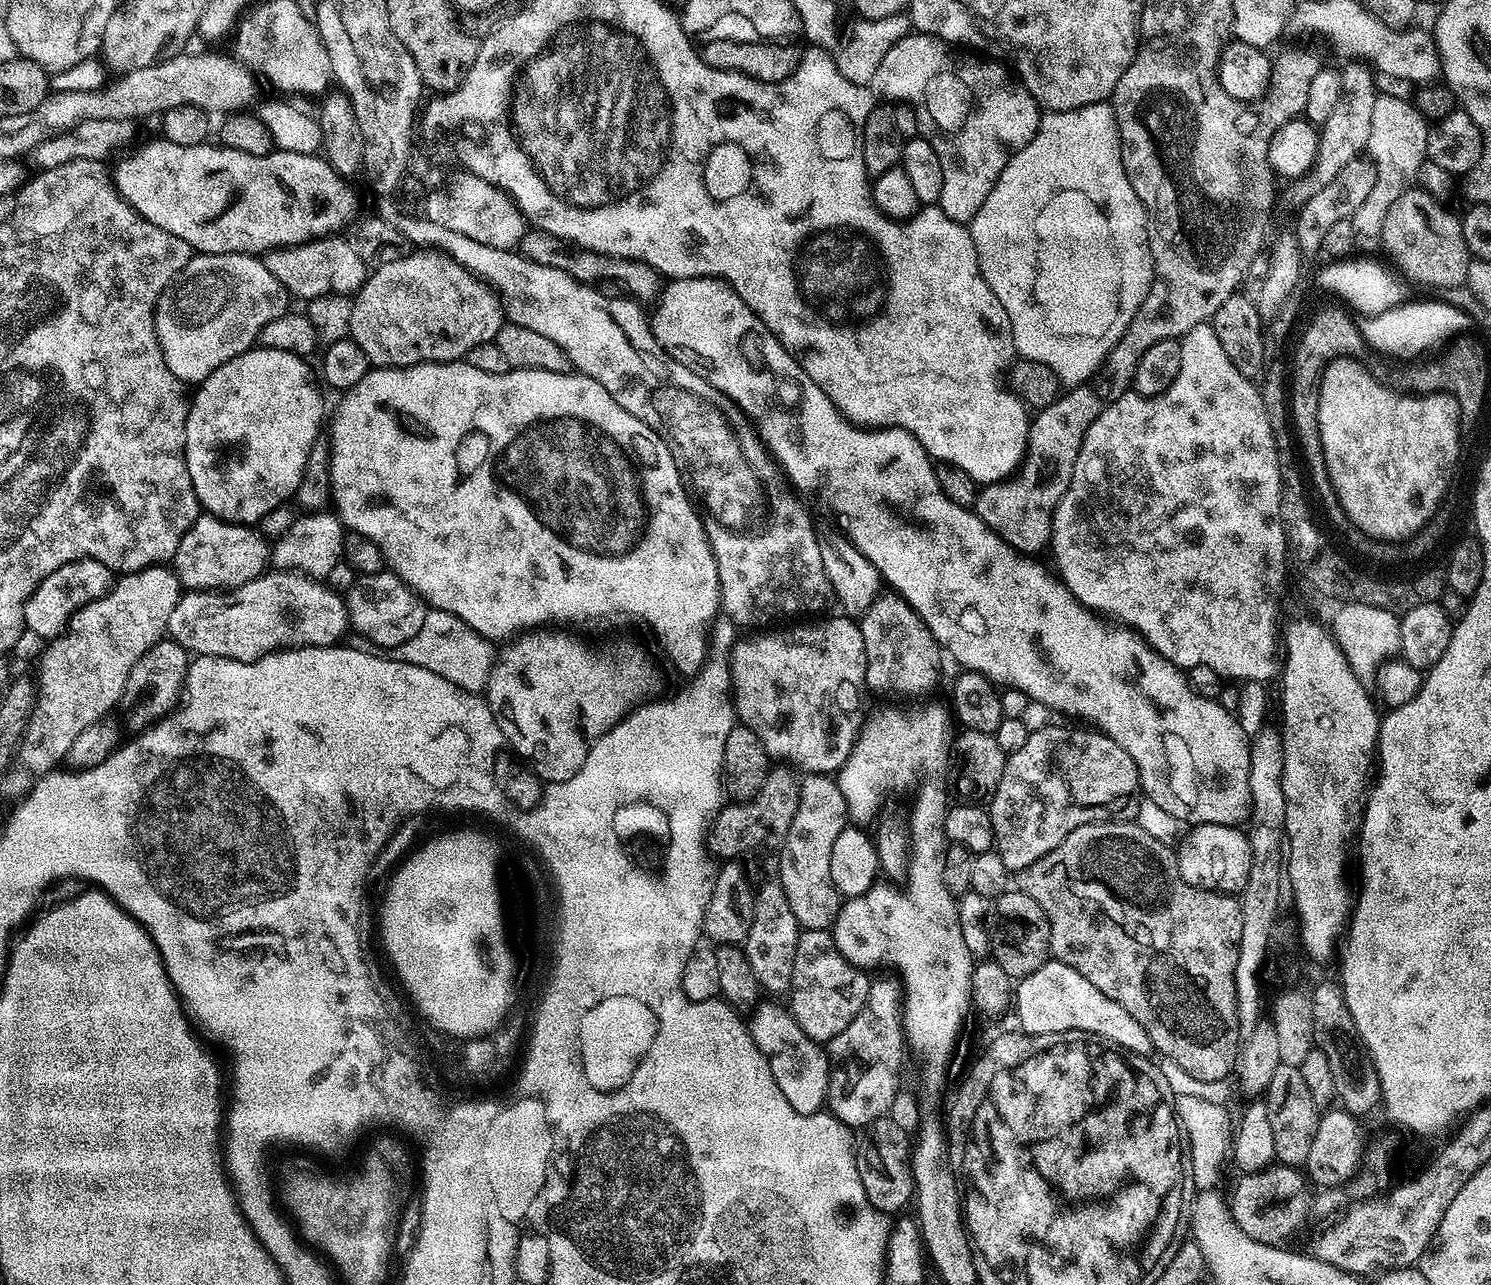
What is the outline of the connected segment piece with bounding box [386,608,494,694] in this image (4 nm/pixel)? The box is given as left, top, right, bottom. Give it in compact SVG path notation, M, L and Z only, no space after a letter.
M432 608L422 621L418 634L414 634L410 642L402 642L402 646L387 649L386 655L394 662L422 666L422 670L430 670L438 674L438 678L446 678L447 683L454 682L454 686L464 692L480 694L488 687L490 670L494 663L494 644L452 612Z

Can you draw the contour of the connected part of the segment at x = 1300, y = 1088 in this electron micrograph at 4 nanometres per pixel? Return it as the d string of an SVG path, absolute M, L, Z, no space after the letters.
M1281 1064L1276 1067L1270 1078L1266 1093L1270 1127L1274 1133L1274 1154L1281 1165L1299 1169L1310 1158L1310 1145L1314 1143L1314 1134L1318 1130L1321 1109L1314 1106L1310 1098L1310 1089L1306 1087L1306 1078L1302 1078L1299 1067L1294 1064Z

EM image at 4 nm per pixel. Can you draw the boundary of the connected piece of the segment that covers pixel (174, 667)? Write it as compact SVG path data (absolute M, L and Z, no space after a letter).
M160 640L130 670L124 693L118 705L118 712L124 716L145 716L148 722L155 722L168 715L181 703L186 688L190 653L178 641Z

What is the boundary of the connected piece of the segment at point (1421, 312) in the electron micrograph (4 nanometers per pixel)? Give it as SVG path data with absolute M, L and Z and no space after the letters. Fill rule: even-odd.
M1424 300L1421 304L1410 303L1403 302L1397 305L1396 308L1386 310L1385 313L1377 316L1366 316L1359 321L1360 333L1369 349L1377 348L1378 351L1385 352L1388 356L1412 356L1408 358L1416 358L1419 357L1416 356L1419 352L1424 352L1427 348L1434 347L1435 344L1441 343L1440 345L1443 345L1445 342L1459 337L1467 329L1464 328L1468 324L1467 314L1462 309L1455 308L1452 304L1435 304L1432 300Z

